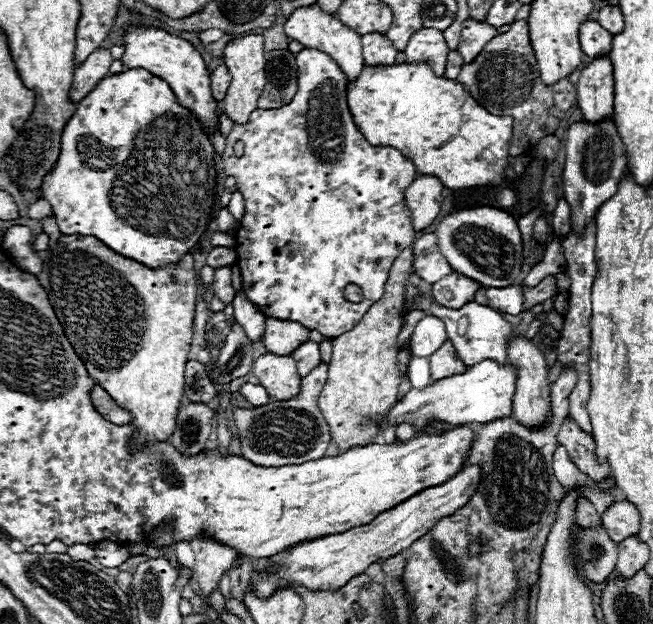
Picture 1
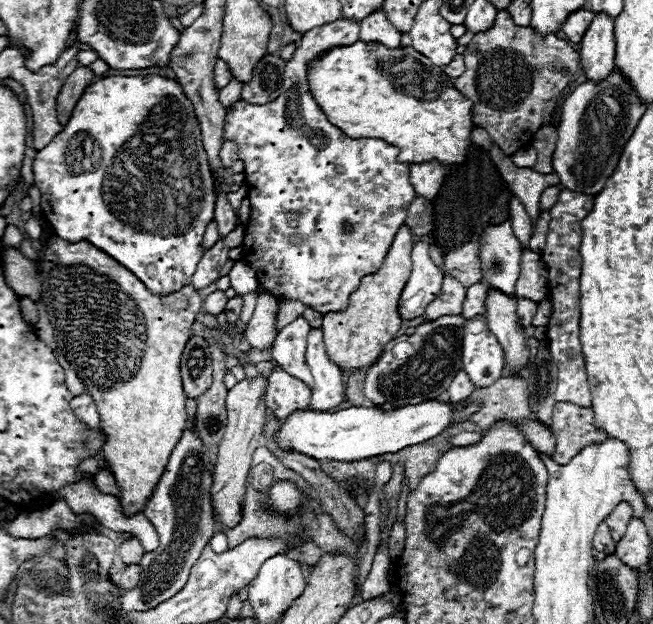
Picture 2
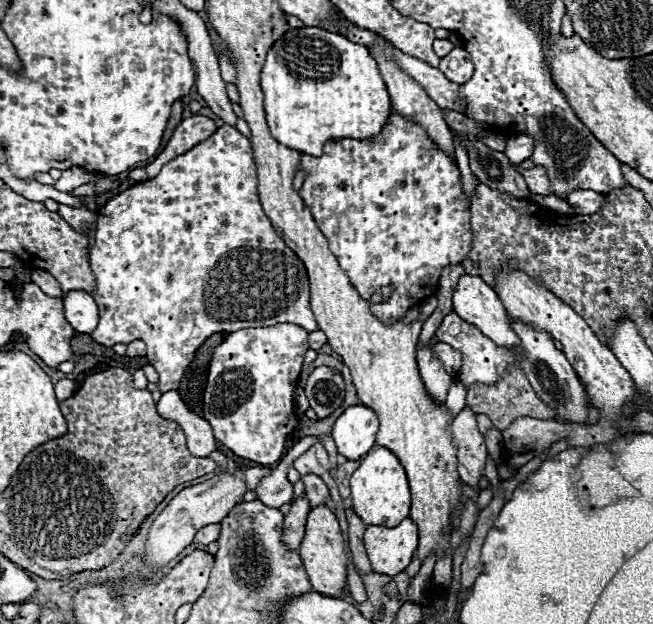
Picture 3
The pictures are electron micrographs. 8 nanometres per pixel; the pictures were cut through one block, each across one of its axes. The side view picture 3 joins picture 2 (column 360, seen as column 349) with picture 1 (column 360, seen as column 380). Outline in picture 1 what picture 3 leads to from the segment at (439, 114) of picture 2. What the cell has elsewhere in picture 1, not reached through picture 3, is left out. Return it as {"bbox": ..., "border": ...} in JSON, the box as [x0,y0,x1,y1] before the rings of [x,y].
{"bbox":[348,64,514,190],"border":[[[394,64],[380,68],[364,66],[360,78],[348,84],[348,106],[356,126],[372,146],[398,148],[406,158],[414,162],[418,174],[436,176],[450,190],[500,186],[506,178],[514,118],[490,114],[472,98],[464,84],[448,78],[438,78],[428,64]]]}

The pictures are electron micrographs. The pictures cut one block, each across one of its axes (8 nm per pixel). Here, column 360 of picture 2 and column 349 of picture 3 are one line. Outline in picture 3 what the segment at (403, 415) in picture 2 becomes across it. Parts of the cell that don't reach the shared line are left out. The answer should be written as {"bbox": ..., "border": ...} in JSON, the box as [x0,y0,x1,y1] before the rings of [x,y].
{"bbox":[332,404,378,460],"border":[[[356,404],[346,408],[340,418],[334,422],[332,438],[338,446],[338,452],[348,460],[360,460],[368,454],[374,446],[378,432],[378,418],[376,414],[364,406]]]}

